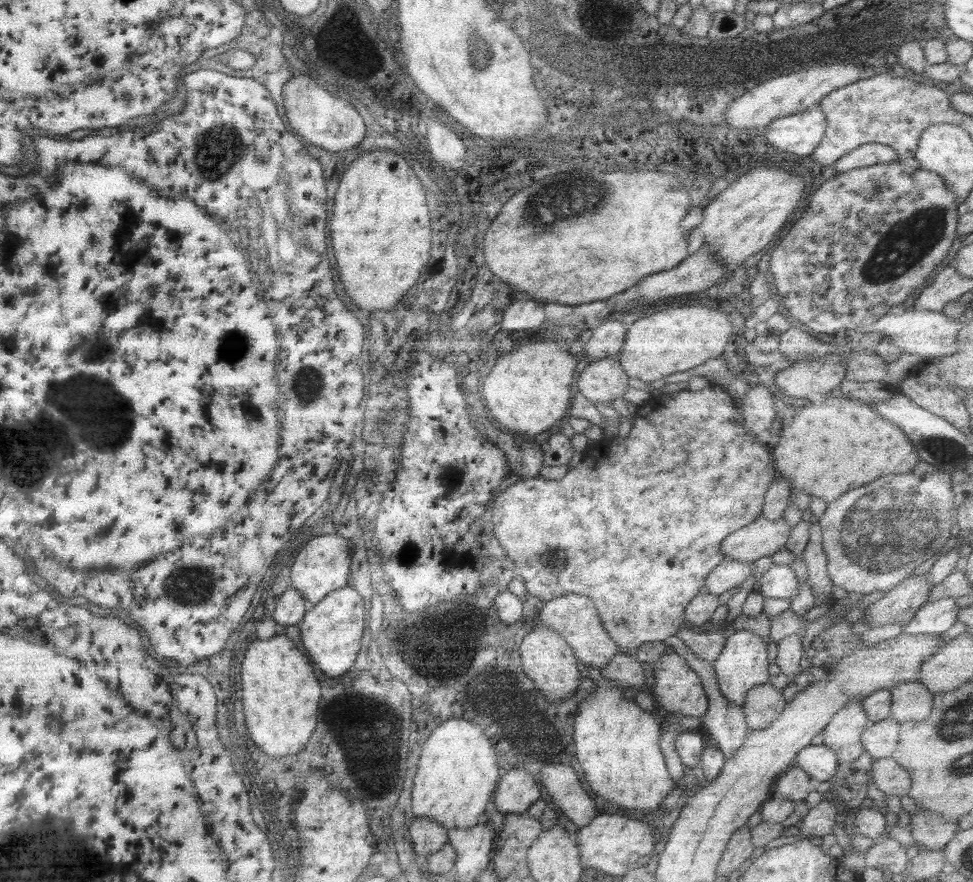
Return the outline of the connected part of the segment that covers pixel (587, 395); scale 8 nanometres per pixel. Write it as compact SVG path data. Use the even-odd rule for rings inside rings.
M614 357L599 358L590 363L577 378L577 393L591 404L607 404L622 398L627 391L628 377Z

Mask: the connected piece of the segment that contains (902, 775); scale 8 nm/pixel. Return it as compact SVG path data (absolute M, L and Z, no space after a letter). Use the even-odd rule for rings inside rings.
M890 756L874 759L868 772L868 782L885 796L903 796L910 787L908 772Z

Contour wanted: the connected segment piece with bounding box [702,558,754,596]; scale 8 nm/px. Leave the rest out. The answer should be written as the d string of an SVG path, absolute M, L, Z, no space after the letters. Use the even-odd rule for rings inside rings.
M723 559L705 577L702 591L718 596L731 588L738 587L751 572L754 562L737 562Z

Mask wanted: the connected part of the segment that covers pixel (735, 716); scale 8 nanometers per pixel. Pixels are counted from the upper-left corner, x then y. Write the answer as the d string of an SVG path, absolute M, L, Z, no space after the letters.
M674 634L662 640L662 643L670 652L675 652L675 654L685 659L687 666L700 678L702 689L707 697L707 704L706 711L699 717L699 725L703 728L702 730L707 733L707 742L715 749L719 750L724 758L729 758L741 744L744 743L745 737L749 731L744 721L742 708L727 702L727 699L719 692L711 661L705 662L705 660L697 658L697 656L695 656L695 654L693 654Z

